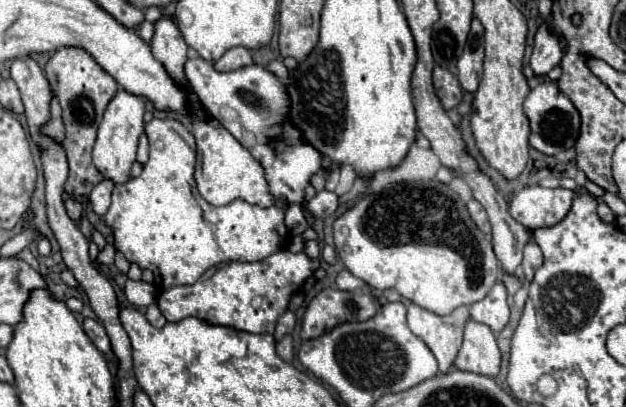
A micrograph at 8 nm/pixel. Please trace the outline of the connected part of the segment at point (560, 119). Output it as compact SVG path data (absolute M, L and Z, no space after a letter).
M550 79L540 83L530 91L524 99L524 113L530 119L530 145L544 155L558 155L576 145L580 135L580 113L572 105L572 101L558 89L558 85Z

